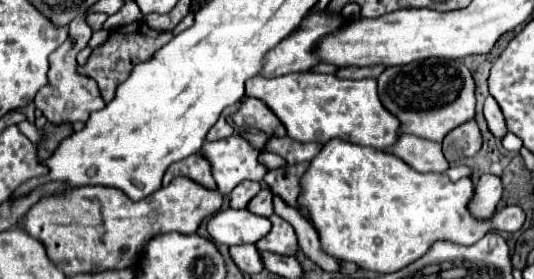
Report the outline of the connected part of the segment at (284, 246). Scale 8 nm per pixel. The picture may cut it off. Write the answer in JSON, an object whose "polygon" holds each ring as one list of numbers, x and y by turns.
{"polygon":[[271,215,269,219,273,223,273,229,267,237,263,237,261,241,255,243,257,249,277,253,277,255,297,255,299,245,297,245,295,229,285,219,281,219,279,215]]}

